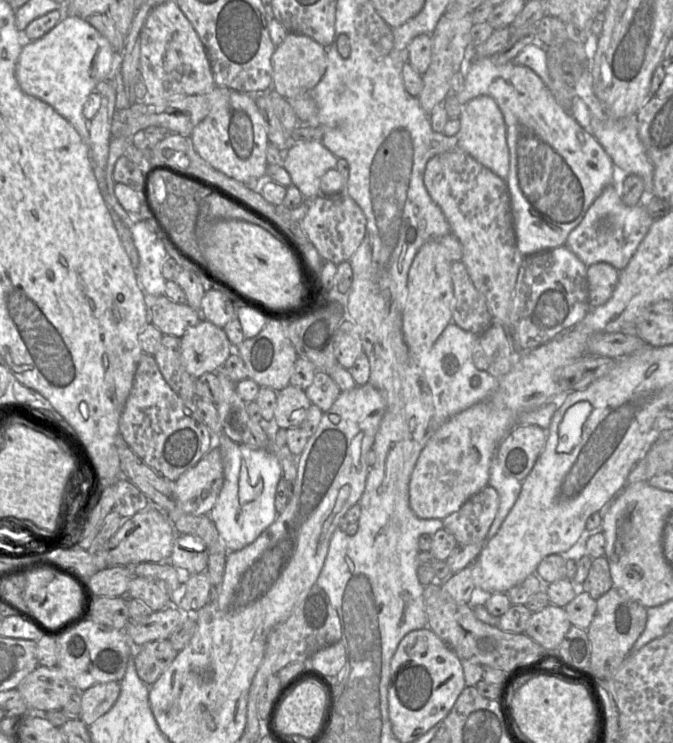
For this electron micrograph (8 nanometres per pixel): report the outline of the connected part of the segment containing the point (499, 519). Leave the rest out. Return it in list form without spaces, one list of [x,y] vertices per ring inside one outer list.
[[[494,456],[491,461],[488,485],[493,487],[499,495],[499,508],[487,533],[485,543],[496,535],[503,521],[511,511],[521,492],[522,482],[507,476],[503,472],[497,457]]]

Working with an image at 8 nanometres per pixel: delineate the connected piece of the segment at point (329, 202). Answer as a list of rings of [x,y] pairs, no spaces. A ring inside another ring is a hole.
[[[345,192],[319,195],[311,199],[311,206],[299,222],[309,240],[324,261],[336,265],[349,261],[360,246],[366,232],[366,217],[360,206]]]

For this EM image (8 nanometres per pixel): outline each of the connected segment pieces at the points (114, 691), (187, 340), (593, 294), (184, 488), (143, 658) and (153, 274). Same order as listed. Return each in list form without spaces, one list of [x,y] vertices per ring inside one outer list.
[[[118,681],[97,683],[81,692],[80,719],[88,726],[108,712],[119,697]]]
[[[205,319],[187,329],[180,340],[182,363],[194,379],[222,368],[234,352],[223,328]]]
[[[606,262],[588,266],[589,304],[597,307],[606,303],[616,287],[620,271]]]
[[[213,446],[192,468],[175,481],[179,507],[191,515],[209,515],[224,483],[221,452]]]
[[[169,639],[149,642],[134,648],[134,663],[140,679],[153,685],[178,655]]]
[[[142,221],[134,222],[130,231],[139,255],[136,272],[139,279],[145,281],[147,295],[164,295],[167,280],[162,274],[162,265],[169,256],[163,239],[154,227]]]

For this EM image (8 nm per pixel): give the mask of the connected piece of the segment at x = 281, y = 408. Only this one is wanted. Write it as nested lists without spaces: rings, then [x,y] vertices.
[[[288,385],[277,393],[274,420],[279,428],[300,427],[306,418],[311,402],[305,391]]]

